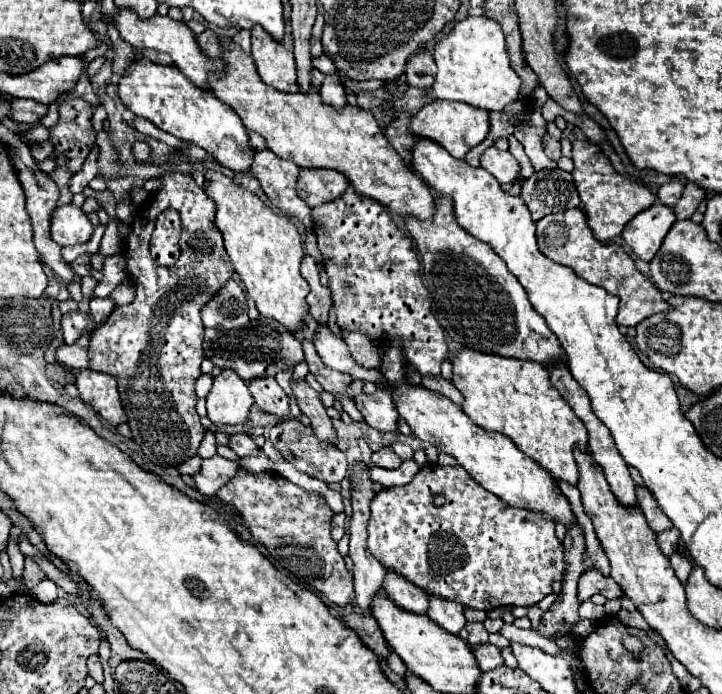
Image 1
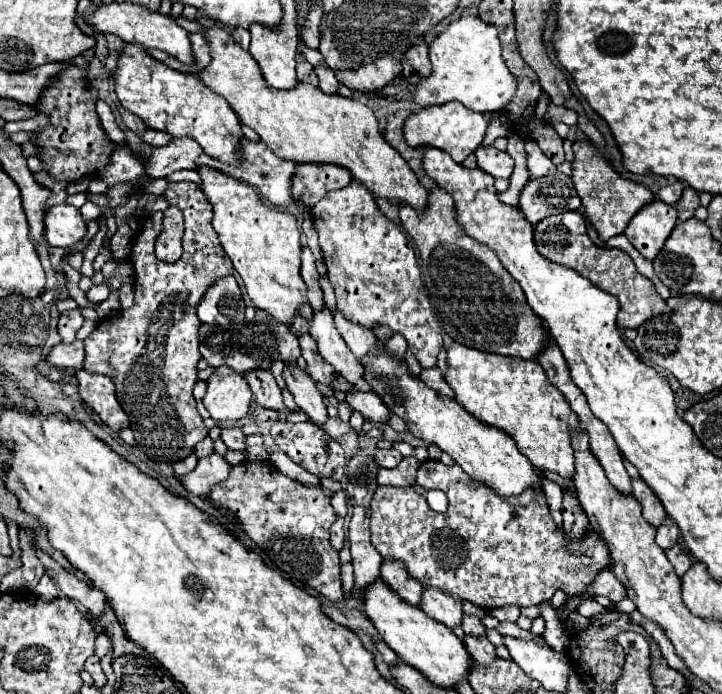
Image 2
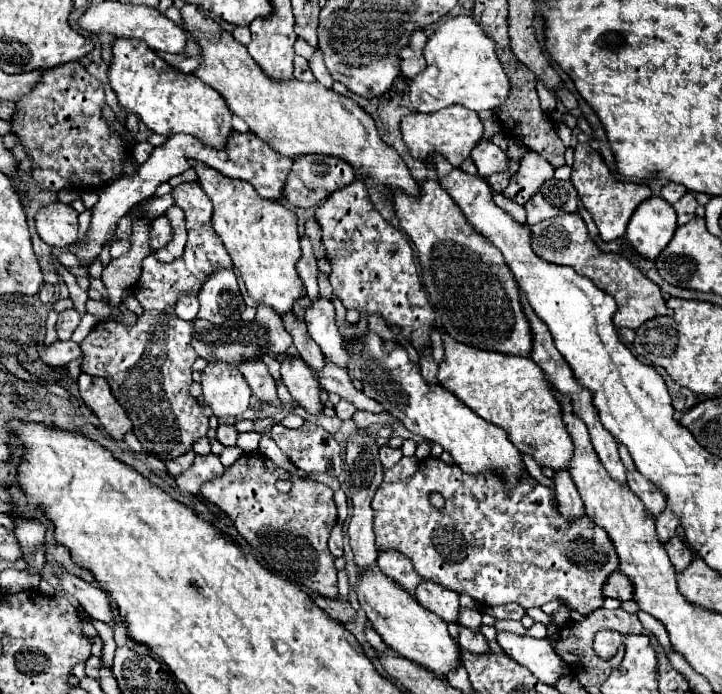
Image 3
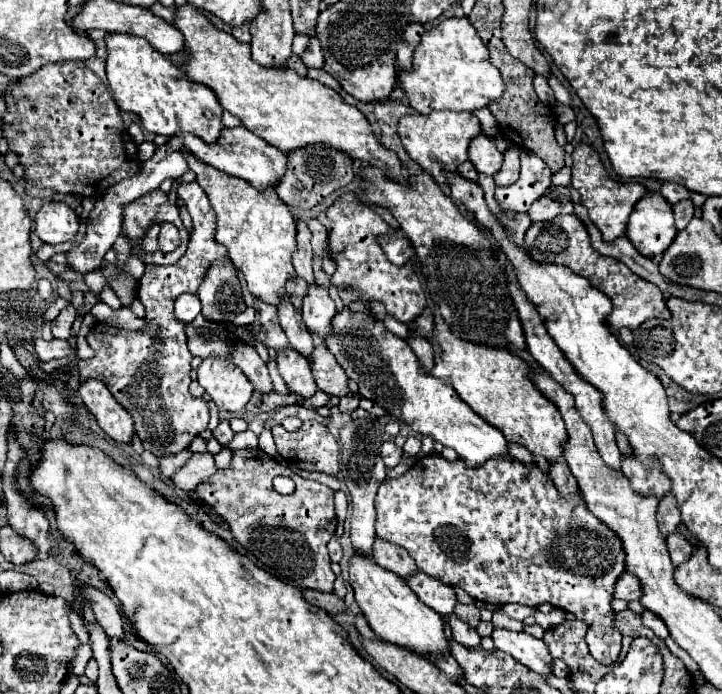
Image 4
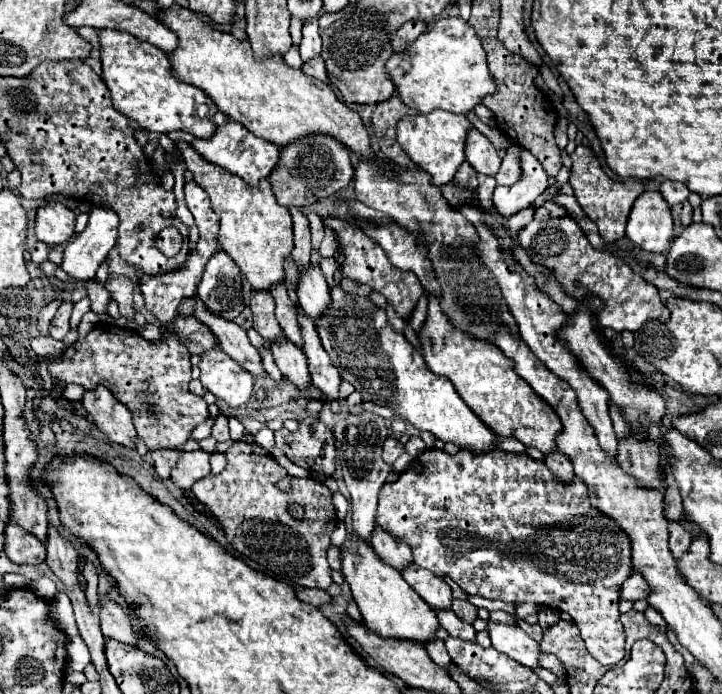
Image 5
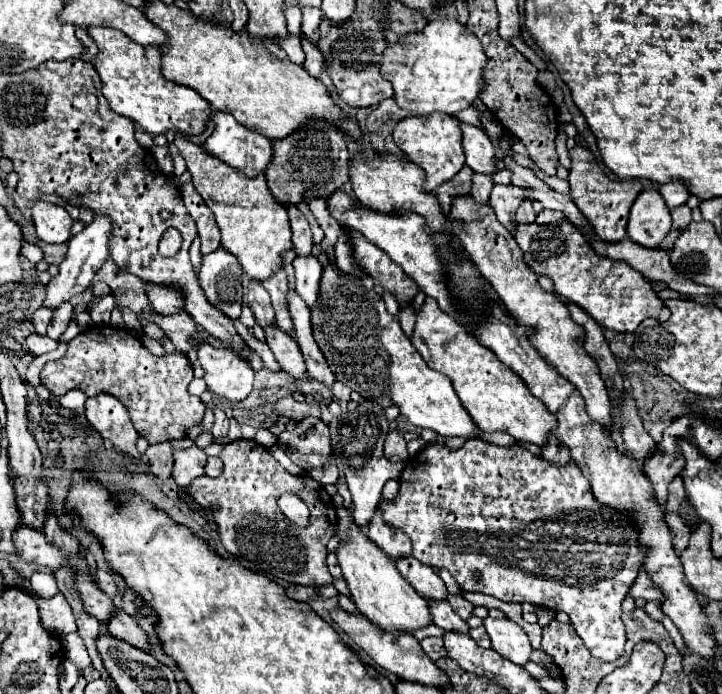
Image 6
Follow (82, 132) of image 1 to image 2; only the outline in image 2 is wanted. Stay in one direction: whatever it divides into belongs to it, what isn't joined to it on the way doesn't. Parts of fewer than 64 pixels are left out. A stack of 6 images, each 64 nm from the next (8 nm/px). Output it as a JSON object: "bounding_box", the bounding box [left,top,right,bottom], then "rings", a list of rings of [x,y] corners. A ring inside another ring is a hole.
{"bounding_box":[36,68,112,182],"rings":[[[68,68],[66,72],[62,72],[62,76],[58,76],[54,84],[50,84],[50,88],[46,88],[42,100],[36,104],[40,112],[50,116],[50,124],[38,132],[40,138],[36,144],[44,148],[42,162],[56,180],[74,182],[86,174],[96,174],[108,162],[112,148],[106,132],[98,122],[98,114],[94,108],[96,100],[96,90],[82,84],[82,70]]]}

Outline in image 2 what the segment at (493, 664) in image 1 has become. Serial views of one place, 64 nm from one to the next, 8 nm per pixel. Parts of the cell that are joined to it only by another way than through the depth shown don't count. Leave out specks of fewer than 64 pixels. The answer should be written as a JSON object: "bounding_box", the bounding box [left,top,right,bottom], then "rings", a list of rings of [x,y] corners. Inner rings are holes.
{"bounding_box":[464,636,498,666],"rings":[[[466,636],[466,638],[464,638],[464,646],[466,646],[466,650],[470,652],[470,656],[474,658],[476,664],[490,666],[490,664],[494,664],[494,660],[498,658],[498,656],[496,656],[496,648],[494,648],[486,638]]]}

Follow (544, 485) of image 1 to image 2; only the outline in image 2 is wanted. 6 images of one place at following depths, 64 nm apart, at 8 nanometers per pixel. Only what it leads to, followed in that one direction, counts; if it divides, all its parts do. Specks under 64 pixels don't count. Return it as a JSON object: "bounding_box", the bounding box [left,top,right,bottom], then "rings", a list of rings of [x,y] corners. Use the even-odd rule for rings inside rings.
{"bounding_box":[360,352,544,498],"rings":[[[370,352],[360,362],[366,368],[364,380],[376,394],[384,398],[388,408],[406,422],[408,430],[416,438],[428,444],[436,444],[440,450],[448,452],[470,478],[486,484],[502,498],[520,496],[530,488],[542,492],[544,474],[534,464],[530,464],[524,454],[518,452],[514,440],[506,432],[468,416],[468,412],[462,410],[462,406],[454,398],[430,390],[420,378],[408,372],[404,362],[390,358],[386,352],[380,352],[378,358],[374,352]]]}

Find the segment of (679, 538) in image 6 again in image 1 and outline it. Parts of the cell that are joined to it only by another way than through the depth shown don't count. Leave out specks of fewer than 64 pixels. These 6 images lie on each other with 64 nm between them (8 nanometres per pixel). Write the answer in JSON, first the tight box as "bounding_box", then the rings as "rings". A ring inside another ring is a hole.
{"bounding_box":[670,554,692,584],"rings":[[[672,554],[672,556],[670,556],[670,562],[672,562],[672,568],[676,570],[678,580],[680,580],[682,584],[686,584],[686,578],[688,578],[690,572],[692,572],[692,564],[690,564],[684,556],[680,556],[680,554]]]}

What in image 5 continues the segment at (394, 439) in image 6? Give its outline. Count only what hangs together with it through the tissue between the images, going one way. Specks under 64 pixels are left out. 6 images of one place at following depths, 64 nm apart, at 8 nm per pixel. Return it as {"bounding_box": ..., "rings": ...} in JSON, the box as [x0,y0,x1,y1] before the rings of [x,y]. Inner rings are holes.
{"bounding_box":[382,438,404,464],"rings":[[[388,438],[382,446],[382,458],[388,462],[388,464],[394,464],[398,460],[398,456],[404,452],[404,446],[396,440],[396,438]]]}

